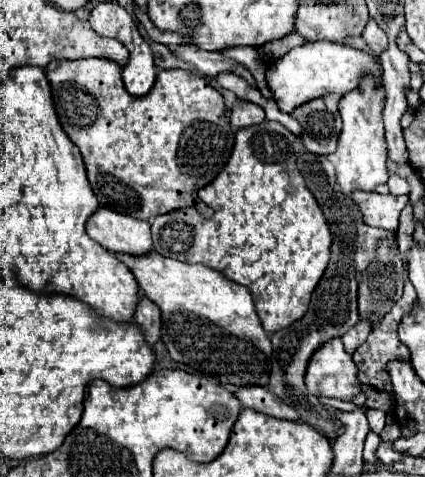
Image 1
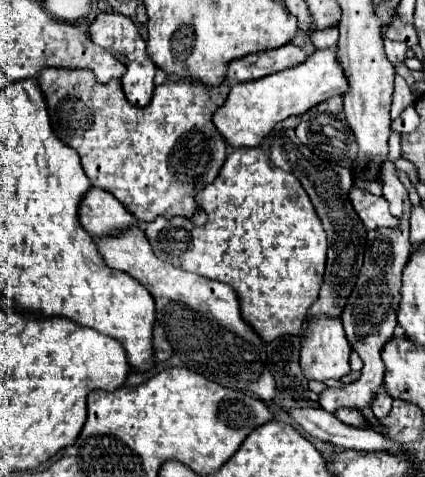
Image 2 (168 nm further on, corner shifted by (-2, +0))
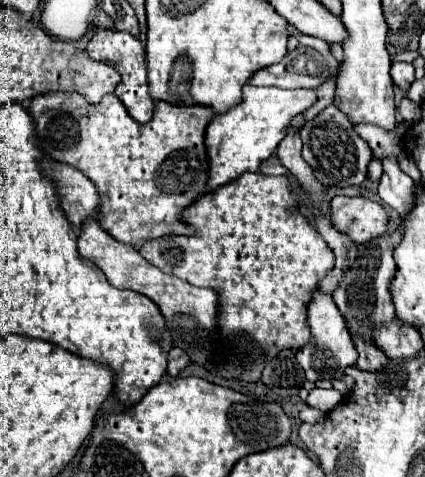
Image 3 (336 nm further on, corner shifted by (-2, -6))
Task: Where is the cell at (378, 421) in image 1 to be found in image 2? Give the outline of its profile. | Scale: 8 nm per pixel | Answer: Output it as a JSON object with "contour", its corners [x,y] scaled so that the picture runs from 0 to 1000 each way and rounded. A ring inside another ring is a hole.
{"contour":[[[896,811],[892,820],[887,820],[887,832],[882,832],[882,841],[873,845],[873,857],[878,857],[878,866],[882,866],[882,874],[906,874],[911,866],[915,866],[915,857],[920,857],[920,845],[925,845],[925,836],[920,836],[920,828],[906,820],[906,811]]]}

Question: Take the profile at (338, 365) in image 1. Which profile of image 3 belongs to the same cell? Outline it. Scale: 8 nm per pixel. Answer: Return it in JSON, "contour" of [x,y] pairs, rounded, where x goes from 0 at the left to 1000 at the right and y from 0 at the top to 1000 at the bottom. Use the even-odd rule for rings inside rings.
{"contour":[[[755,610],[736,614],[736,631],[727,639],[722,677],[732,690],[732,711],[699,736],[699,757],[713,769],[722,795],[793,795],[807,790],[807,778],[840,757],[840,736],[816,694],[816,681],[784,635],[784,627]]]}

